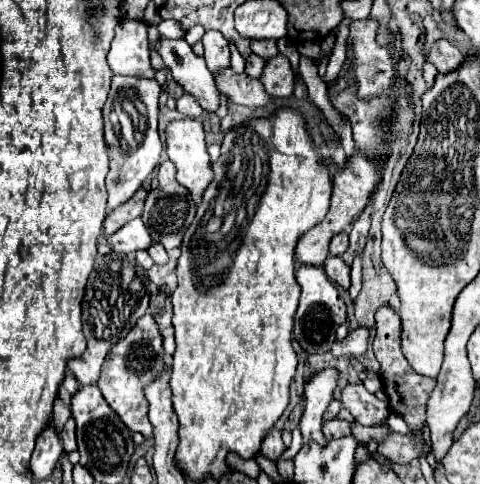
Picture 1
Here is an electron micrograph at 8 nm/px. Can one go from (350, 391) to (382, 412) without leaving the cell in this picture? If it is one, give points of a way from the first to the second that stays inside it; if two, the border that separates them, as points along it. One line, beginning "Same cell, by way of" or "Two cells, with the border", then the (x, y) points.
Same cell, by way of (368, 418)

